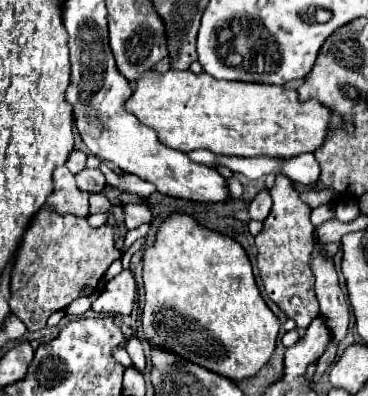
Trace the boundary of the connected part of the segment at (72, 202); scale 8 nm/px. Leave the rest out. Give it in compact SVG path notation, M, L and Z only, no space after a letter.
M58 167L52 175L54 191L46 201L46 207L56 213L72 213L76 217L88 217L88 193L76 187L74 175L66 167Z

